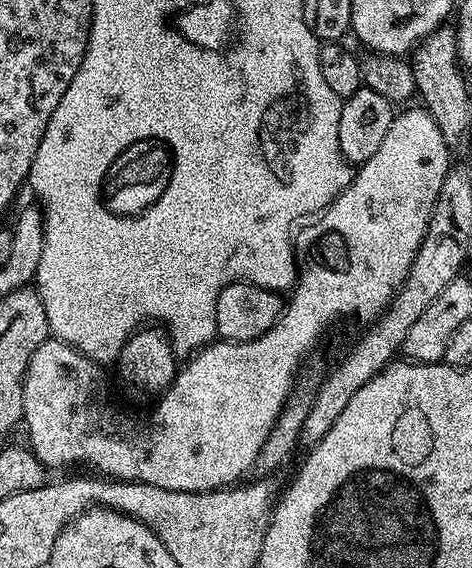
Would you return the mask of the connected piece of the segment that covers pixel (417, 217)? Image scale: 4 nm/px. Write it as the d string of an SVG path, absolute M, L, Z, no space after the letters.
M405 107L405 112L397 111L390 122L390 130L382 137L378 150L368 161L355 169L350 183L336 196L333 204L328 205L323 212L315 217L313 224L308 224L304 229L299 229L294 240L294 251L298 257L298 283L292 292L292 297L287 297L280 316L274 322L266 334L262 334L253 340L221 340L204 345L199 352L191 357L192 360L172 380L172 385L159 397L160 404L152 408L145 416L112 416L112 400L108 397L108 380L97 361L91 360L86 354L82 354L77 348L72 348L64 341L50 338L34 350L30 358L30 366L26 370L24 379L24 418L23 427L28 427L27 447L31 448L34 455L39 458L45 469L64 468L67 464L85 464L85 469L95 470L101 477L113 480L137 480L138 482L150 482L150 486L162 486L166 490L178 490L179 492L210 492L217 488L235 485L243 481L249 471L255 469L256 459L260 456L262 446L274 426L274 422L284 409L284 402L288 399L296 383L298 369L305 363L308 351L320 340L320 335L327 330L328 324L336 320L336 316L357 316L363 322L371 322L387 308L392 300L392 295L402 286L406 274L410 270L414 258L418 254L418 248L422 246L422 240L426 238L426 230L430 226L430 214L434 214L434 202L438 202L438 190L442 190L442 182L446 178L450 167L450 149L444 140L442 130L438 128L438 122L428 113L427 108Z

